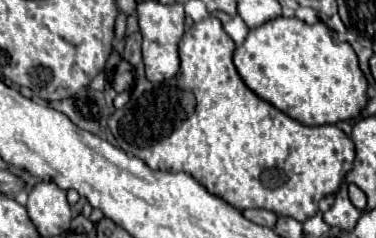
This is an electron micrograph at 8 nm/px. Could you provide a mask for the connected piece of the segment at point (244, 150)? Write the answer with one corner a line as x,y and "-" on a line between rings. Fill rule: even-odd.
207,16
193,24
181,38
181,70
177,74
177,84
153,84
141,72
141,34
131,34
125,42
125,58
137,68
137,82
131,100
109,116
109,130
127,154
141,158
149,168
187,172
211,194
233,204
237,210
265,208
305,222
319,212
321,196
339,190
345,174
353,168
355,146
337,126
303,126
249,90
235,70
233,48
235,42
227,36
223,24
215,16
-
161,92
167,96
165,102
161,102

